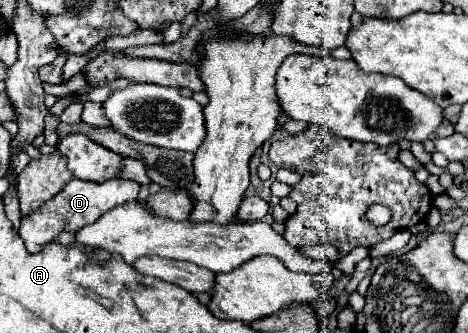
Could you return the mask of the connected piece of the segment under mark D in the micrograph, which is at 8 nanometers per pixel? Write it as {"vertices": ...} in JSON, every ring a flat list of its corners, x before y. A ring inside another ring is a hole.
{"vertices":[[71,180,69,184,63,186,59,194,53,196,53,200,47,200,39,210,35,210,29,216,21,216,21,226,19,226,19,236,23,238,25,246,29,252,39,252,47,242,53,242,59,232,69,230,69,232,79,232,83,226,99,220,105,212,111,208,137,200,141,186,131,182,131,180,107,180,103,184,91,184,85,180]]}

